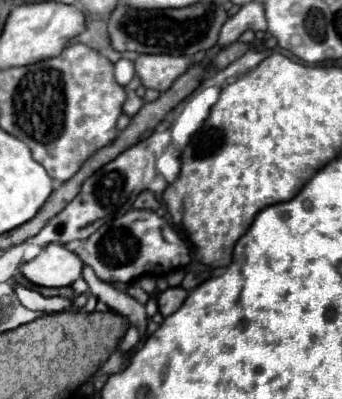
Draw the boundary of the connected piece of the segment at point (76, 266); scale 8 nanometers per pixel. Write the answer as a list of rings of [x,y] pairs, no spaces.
[[[48,244],[42,252],[22,264],[20,274],[36,286],[70,286],[82,276],[82,260],[62,244]]]

